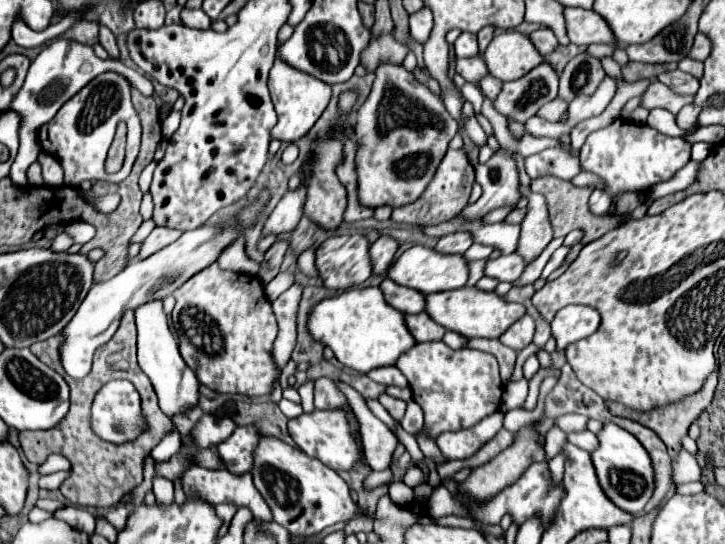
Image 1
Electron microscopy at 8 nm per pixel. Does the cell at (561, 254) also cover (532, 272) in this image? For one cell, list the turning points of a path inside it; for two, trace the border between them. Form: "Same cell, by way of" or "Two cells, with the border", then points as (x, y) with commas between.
Two cells, with the border (540, 278), (542, 270), (552, 257), (552, 254), (563, 245)

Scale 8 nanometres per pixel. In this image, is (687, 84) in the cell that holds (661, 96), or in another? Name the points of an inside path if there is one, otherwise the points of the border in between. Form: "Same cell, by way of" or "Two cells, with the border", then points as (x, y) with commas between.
Two cells, with the border (657, 79), (680, 96), (693, 95)

